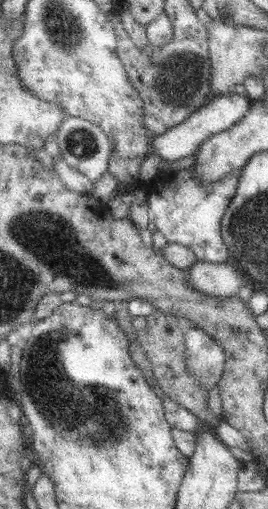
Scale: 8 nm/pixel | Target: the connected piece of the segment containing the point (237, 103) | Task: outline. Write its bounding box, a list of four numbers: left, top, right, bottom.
[150,92,252,162]

